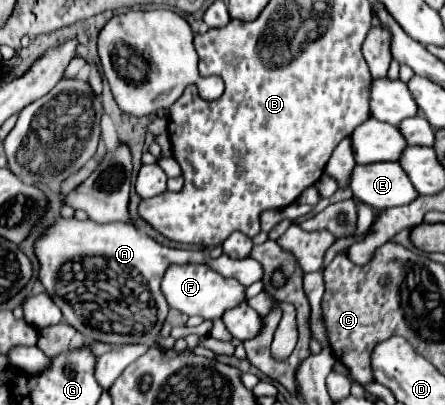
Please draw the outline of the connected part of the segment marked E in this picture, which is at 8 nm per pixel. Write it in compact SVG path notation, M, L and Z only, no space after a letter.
M398 162L354 166L350 188L356 198L378 210L406 206L420 196Z

